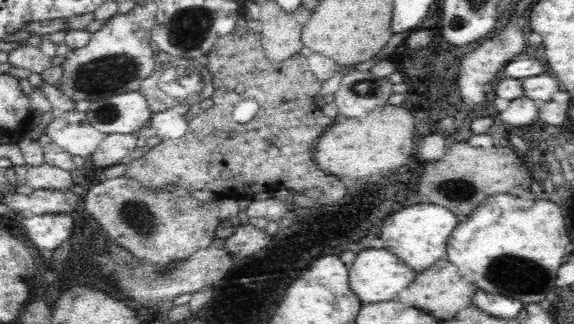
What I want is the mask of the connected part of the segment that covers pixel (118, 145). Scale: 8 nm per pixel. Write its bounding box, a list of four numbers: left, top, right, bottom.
[88,134,138,170]

